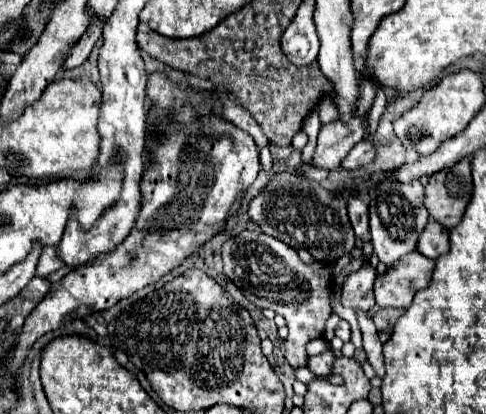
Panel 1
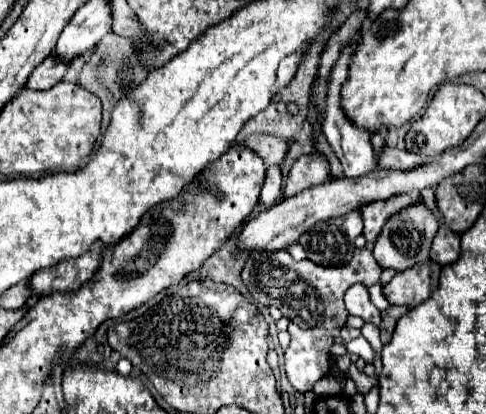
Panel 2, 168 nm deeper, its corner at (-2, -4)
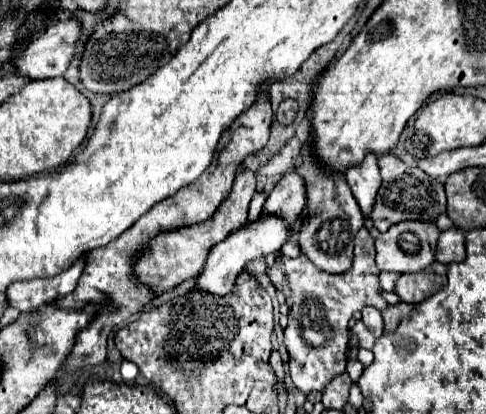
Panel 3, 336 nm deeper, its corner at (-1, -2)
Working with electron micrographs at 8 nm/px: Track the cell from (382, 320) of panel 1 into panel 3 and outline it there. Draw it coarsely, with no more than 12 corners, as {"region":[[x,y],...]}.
{"region":[[412,303],[388,305],[382,311],[384,335],[398,327],[402,317],[412,309]]}

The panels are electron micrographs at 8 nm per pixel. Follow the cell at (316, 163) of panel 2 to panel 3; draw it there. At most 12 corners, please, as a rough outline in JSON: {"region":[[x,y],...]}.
{"region":[[286,173],[272,189],[264,213],[294,223],[308,201],[300,175]]}

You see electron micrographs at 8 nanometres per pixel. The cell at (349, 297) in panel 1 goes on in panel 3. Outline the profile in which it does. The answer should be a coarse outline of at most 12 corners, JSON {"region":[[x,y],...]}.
{"region":[[376,307],[362,309],[362,323],[382,337],[382,315]]}

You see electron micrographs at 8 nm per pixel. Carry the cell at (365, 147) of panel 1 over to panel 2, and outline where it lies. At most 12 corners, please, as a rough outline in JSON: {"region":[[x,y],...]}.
{"region":[[385,147],[377,161],[387,169],[411,171],[425,159],[409,151]]}

